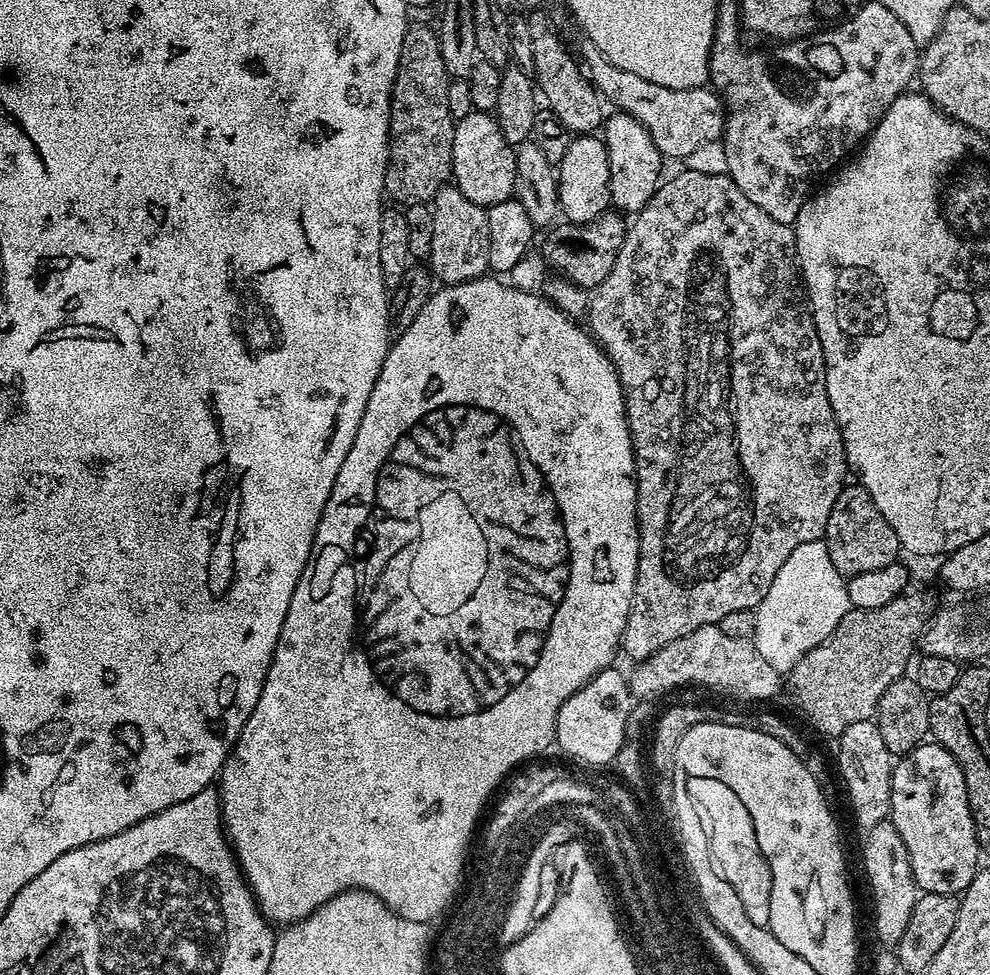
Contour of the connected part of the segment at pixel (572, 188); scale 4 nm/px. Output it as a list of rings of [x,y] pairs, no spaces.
[[[596,134],[573,135],[566,146],[566,154],[562,154],[562,162],[556,168],[556,181],[560,212],[567,223],[589,224],[603,212],[609,211],[612,202],[610,162],[603,139]]]

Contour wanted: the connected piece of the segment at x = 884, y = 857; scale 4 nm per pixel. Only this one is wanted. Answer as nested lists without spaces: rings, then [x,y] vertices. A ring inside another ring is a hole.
[[[891,819],[867,829],[865,836],[868,836],[864,840],[864,876],[868,879],[866,888],[876,896],[877,902],[874,936],[888,946],[895,946],[910,922],[910,914],[914,911],[918,895],[914,874],[910,870],[910,854],[906,854],[906,842],[902,842],[902,834],[898,834]]]

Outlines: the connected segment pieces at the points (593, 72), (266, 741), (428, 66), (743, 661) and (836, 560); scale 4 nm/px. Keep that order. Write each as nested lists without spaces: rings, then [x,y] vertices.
[[[581,35],[579,39],[578,56],[588,79],[592,81],[592,87],[607,103],[609,100],[613,104],[613,109],[634,117],[648,131],[661,156],[673,156],[676,162],[680,162],[703,143],[719,141],[723,137],[726,109],[724,101],[711,87],[674,90],[658,86],[658,82],[646,82],[646,78],[638,78],[638,74],[630,74],[630,70],[614,66],[614,62],[610,62],[588,36]]]
[[[492,274],[479,276],[477,280],[440,286],[429,296],[426,306],[418,310],[418,318],[406,330],[406,334],[395,337],[391,341],[386,362],[382,362],[382,370],[378,374],[378,382],[374,382],[374,390],[370,390],[370,398],[366,402],[366,414],[362,414],[362,422],[358,422],[358,434],[354,434],[354,443],[350,445],[350,454],[342,462],[342,470],[338,470],[338,478],[334,478],[334,490],[324,507],[322,518],[318,522],[316,537],[312,543],[312,557],[304,568],[302,578],[294,590],[294,598],[290,598],[290,610],[286,610],[286,622],[282,626],[282,634],[278,646],[272,655],[272,665],[266,674],[266,682],[262,686],[262,694],[258,698],[258,706],[254,706],[254,714],[242,726],[242,734],[236,739],[234,754],[224,761],[218,777],[220,794],[220,814],[224,821],[225,833],[236,853],[240,863],[240,871],[251,888],[256,904],[264,919],[276,926],[295,924],[304,920],[318,910],[330,898],[340,892],[359,890],[373,892],[391,912],[404,916],[419,924],[428,924],[451,902],[456,891],[461,891],[460,875],[465,875],[464,859],[468,856],[468,843],[472,840],[472,831],[480,820],[480,811],[484,803],[492,796],[492,791],[505,783],[508,771],[519,769],[525,762],[531,761],[547,744],[551,745],[556,738],[556,715],[558,710],[586,682],[593,680],[603,668],[613,667],[612,660],[622,648],[624,627],[630,614],[630,606],[636,589],[638,574],[638,522],[636,521],[636,459],[632,449],[632,439],[626,418],[626,406],[620,379],[612,359],[605,354],[604,349],[596,343],[587,327],[579,328],[577,321],[554,305],[544,296],[535,291],[523,292],[520,288],[511,288],[503,284],[503,279]]]
[[[409,23],[406,38],[402,42],[400,65],[396,71],[396,81],[392,87],[390,102],[390,130],[388,131],[388,165],[384,175],[384,190],[392,196],[397,205],[428,204],[440,188],[452,180],[452,147],[456,125],[450,114],[450,105],[446,94],[449,82],[448,71],[442,62],[440,37],[435,27]]]
[[[707,624],[674,642],[667,644],[662,651],[651,656],[649,660],[641,660],[630,672],[630,687],[633,697],[648,698],[659,692],[668,692],[671,688],[680,688],[683,684],[701,684],[704,688],[713,688],[716,692],[725,692],[728,696],[737,696],[740,700],[768,700],[780,692],[782,673],[770,666],[759,654],[752,640],[730,638],[730,634],[722,634],[719,624]]]
[[[856,482],[849,483],[838,494],[838,502],[834,502],[834,510],[830,510],[822,539],[829,548],[831,561],[845,578],[882,570],[882,566],[897,563],[899,556],[896,555],[902,552],[898,534],[894,534],[890,522],[882,518],[878,506],[874,506],[874,498]]]

